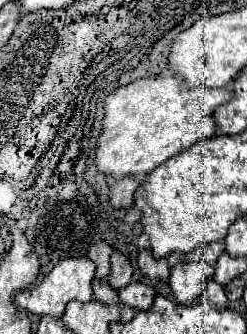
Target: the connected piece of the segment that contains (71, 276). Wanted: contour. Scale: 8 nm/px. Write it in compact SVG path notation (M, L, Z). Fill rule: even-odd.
M70 257L60 261L44 279L40 285L32 289L24 289L16 295L16 305L34 313L34 315L52 315L60 317L64 313L64 307L68 301L90 301L92 299L92 287L90 281L94 277L94 263L86 257Z

